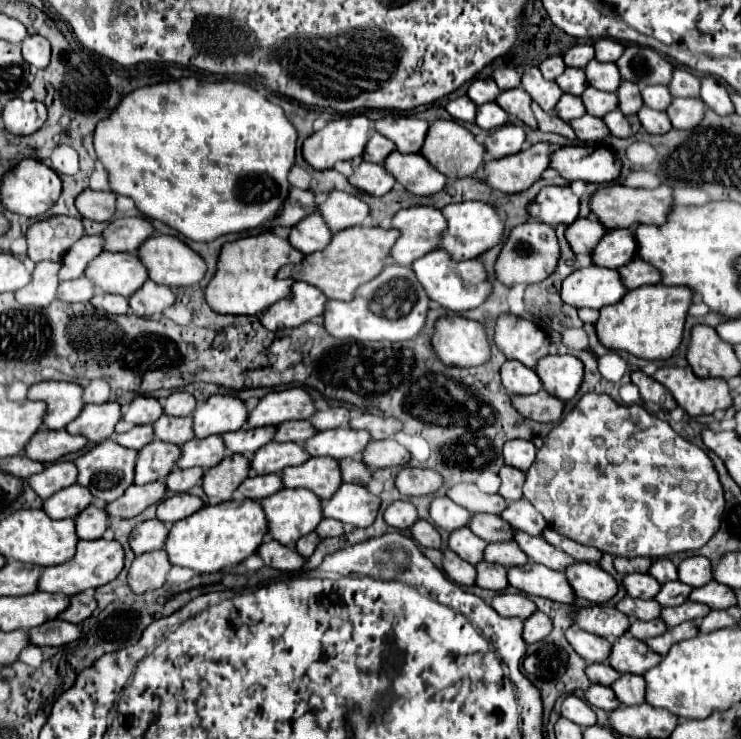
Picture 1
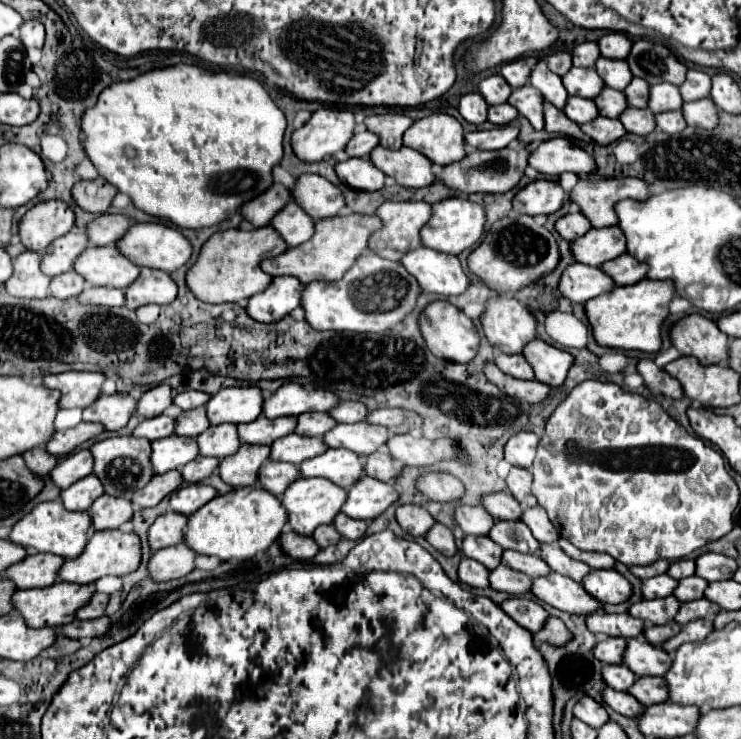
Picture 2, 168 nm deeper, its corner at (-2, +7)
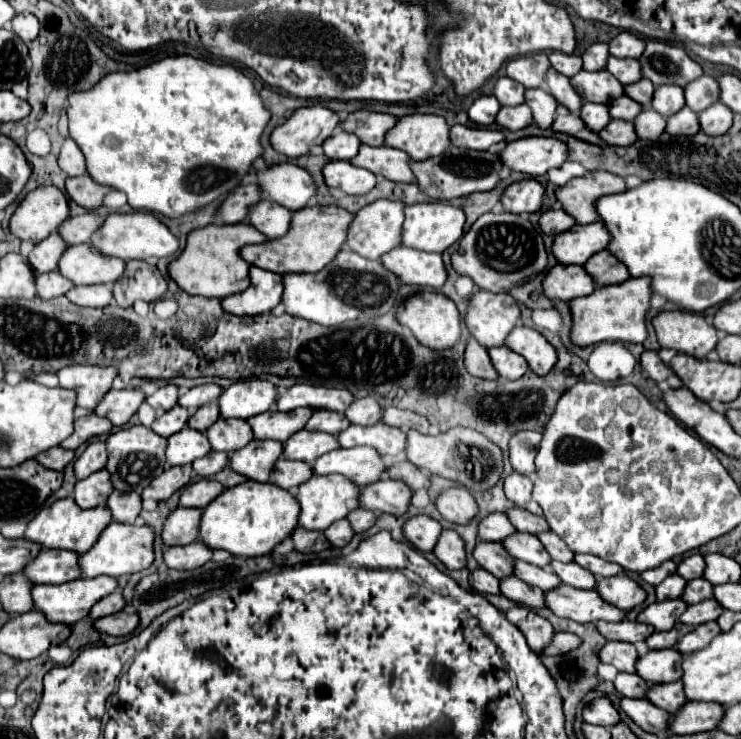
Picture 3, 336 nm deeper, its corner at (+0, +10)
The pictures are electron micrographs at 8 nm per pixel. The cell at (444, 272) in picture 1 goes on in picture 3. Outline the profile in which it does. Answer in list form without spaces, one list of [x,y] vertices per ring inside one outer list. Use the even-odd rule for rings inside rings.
[[[398,246],[392,252],[386,252],[380,262],[384,268],[390,268],[390,272],[396,274],[402,284],[440,288],[446,282],[442,256],[434,252],[420,252],[414,248]]]

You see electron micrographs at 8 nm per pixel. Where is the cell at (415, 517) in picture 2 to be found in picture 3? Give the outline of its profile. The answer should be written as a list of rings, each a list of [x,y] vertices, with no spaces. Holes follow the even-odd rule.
[[[414,516],[404,524],[404,536],[420,552],[432,552],[438,542],[440,532],[442,532],[442,526],[428,516]]]

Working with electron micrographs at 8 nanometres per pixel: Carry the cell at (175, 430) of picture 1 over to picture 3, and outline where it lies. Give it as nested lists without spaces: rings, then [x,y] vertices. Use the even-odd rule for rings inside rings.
[[[210,402],[210,404],[206,404],[206,406],[198,408],[198,410],[190,416],[188,426],[190,426],[190,428],[194,428],[194,430],[204,432],[204,430],[208,430],[208,428],[210,428],[210,424],[212,424],[212,422],[216,422],[218,418],[220,418],[220,408],[216,408],[216,402]]]

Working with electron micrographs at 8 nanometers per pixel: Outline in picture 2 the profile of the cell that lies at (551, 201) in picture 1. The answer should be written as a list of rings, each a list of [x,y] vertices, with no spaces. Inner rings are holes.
[[[534,181],[518,191],[514,197],[514,209],[520,209],[526,215],[550,215],[562,209],[562,205],[570,201],[570,193],[562,189],[558,181]]]

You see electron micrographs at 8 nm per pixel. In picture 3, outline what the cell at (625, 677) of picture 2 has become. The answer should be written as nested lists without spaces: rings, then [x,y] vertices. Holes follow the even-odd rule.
[[[620,672],[614,680],[614,686],[626,698],[644,698],[644,692],[648,692],[650,688],[650,684],[646,680],[640,680],[638,674],[628,672]]]

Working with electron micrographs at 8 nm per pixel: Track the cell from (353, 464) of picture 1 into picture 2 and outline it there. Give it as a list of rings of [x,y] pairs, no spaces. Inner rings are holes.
[[[374,451],[366,457],[364,463],[364,473],[368,477],[374,477],[378,481],[386,481],[390,483],[398,473],[400,473],[400,465],[392,463],[392,457],[386,451]]]

